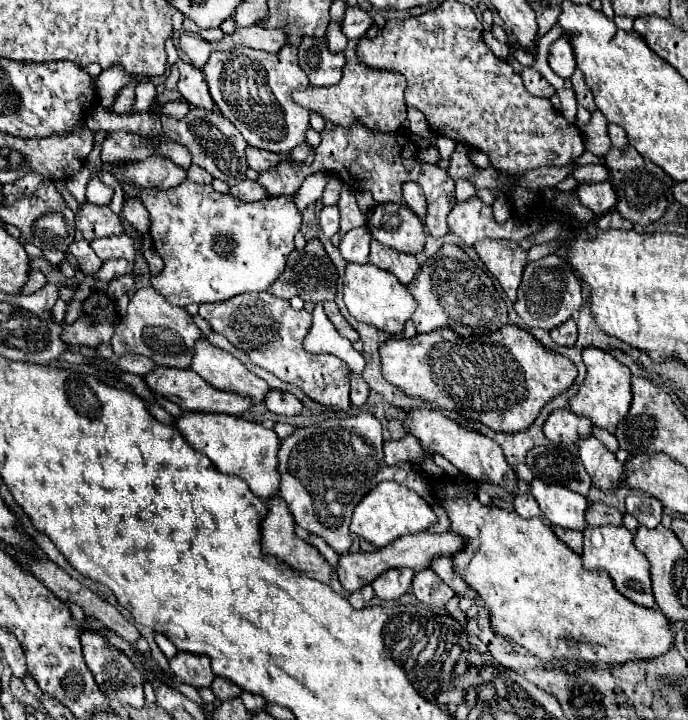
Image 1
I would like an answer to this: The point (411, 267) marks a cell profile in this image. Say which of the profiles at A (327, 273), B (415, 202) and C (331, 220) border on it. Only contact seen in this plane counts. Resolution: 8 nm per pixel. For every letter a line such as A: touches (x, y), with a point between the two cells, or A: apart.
A: apart
B: apart
C: apart

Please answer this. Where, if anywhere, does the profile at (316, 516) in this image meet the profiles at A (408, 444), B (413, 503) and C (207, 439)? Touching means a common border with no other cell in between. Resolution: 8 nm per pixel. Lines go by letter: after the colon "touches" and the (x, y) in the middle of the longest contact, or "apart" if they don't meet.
A: touches (383, 457)
B: touches (360, 501)
C: touches (278, 467)

